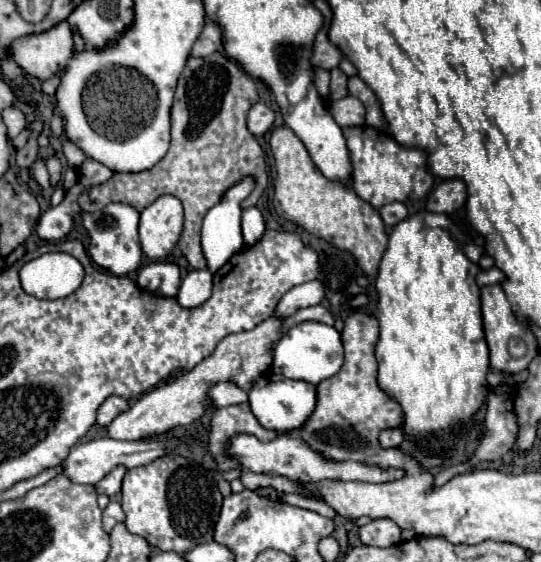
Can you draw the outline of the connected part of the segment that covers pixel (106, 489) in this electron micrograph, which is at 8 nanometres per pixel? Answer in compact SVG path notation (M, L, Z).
M124 467L112 469L102 481L96 483L96 491L98 493L106 493L108 497L118 497L120 487L122 487L122 479L124 479L124 473L126 473Z

